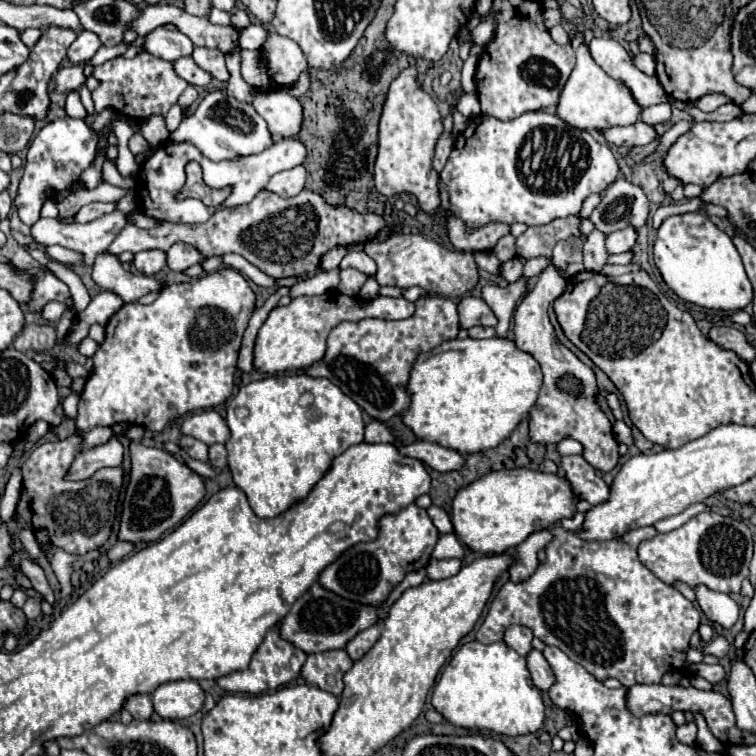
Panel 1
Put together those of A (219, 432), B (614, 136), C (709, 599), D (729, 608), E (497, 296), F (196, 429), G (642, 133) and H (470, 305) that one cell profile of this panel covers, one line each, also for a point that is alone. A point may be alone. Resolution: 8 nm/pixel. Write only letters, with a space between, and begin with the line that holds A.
A F
B G
C D
E
H

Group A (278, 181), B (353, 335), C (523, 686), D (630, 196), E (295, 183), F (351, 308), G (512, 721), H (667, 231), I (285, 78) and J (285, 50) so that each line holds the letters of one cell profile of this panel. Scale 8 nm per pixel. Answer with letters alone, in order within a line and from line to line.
A E
B
C G
D
F
H
I J

